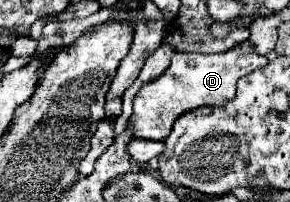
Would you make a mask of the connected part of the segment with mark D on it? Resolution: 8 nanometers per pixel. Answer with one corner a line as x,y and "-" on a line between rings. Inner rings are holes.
245,40
242,43
230,48
228,52
222,52
222,54
198,54
198,52
174,52
174,58
172,58
172,64
170,68
160,76
156,78
154,82
150,84
144,84
140,88
140,92
136,94
134,98
134,112
132,112
132,118
130,118
130,124
134,128
134,136
136,138
146,138
146,140
166,140
166,136
172,132
172,124
174,120
184,114
184,112
190,112
194,108
200,108
200,106
226,106
232,98
234,98
234,90
236,90
236,82
250,74
252,70
258,70
262,66
266,66
268,60
266,56
258,54
256,48

